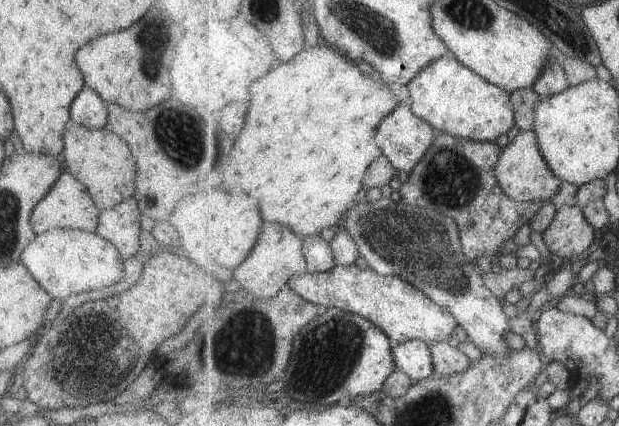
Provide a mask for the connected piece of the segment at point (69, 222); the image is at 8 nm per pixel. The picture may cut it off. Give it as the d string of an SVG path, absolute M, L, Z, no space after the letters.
M64 170L59 176L50 191L32 208L30 214L30 227L34 235L46 230L56 229L77 229L88 233L95 233L98 221L98 208L92 204L85 187Z

